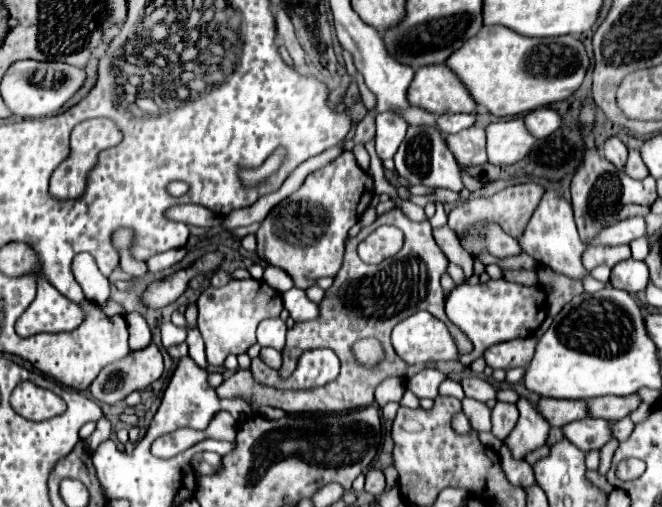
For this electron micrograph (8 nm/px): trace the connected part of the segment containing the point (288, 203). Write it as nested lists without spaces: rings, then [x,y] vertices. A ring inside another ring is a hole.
[[[346,150],[340,158],[308,174],[304,184],[270,210],[256,232],[258,256],[290,274],[296,288],[310,288],[318,278],[336,276],[344,258],[344,238],[360,220],[374,196],[372,176],[366,174],[354,154]]]

